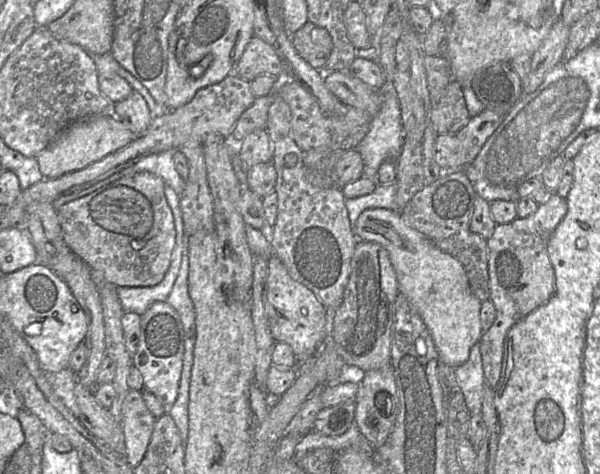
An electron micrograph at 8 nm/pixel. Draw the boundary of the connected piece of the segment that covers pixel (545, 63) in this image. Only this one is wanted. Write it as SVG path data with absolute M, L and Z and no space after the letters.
M559 19L540 47L532 54L531 69L522 83L524 94L533 93L545 76L563 60L563 53L569 38L570 26Z

